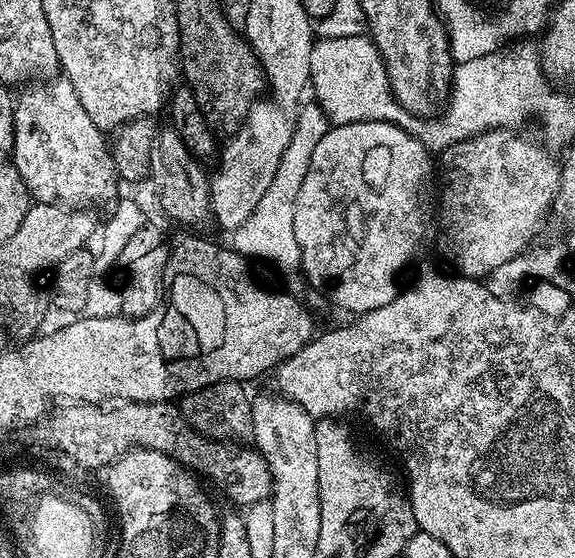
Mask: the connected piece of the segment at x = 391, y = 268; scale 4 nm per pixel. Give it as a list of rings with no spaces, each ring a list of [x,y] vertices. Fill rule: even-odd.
[[[355,122],[354,124],[339,124],[328,129],[317,140],[317,145],[313,148],[313,153],[309,156],[309,165],[304,165],[301,174],[301,185],[299,186],[299,194],[295,198],[295,206],[293,207],[293,229],[295,230],[295,242],[299,242],[299,250],[301,251],[301,272],[305,280],[317,292],[322,292],[327,299],[333,304],[338,304],[341,308],[346,308],[352,314],[364,314],[371,310],[379,310],[379,306],[387,306],[387,302],[391,302],[397,297],[399,285],[397,285],[397,275],[404,270],[409,264],[409,259],[416,254],[421,248],[421,243],[425,240],[425,235],[429,232],[429,223],[435,220],[435,160],[429,149],[423,146],[421,140],[411,138],[411,134],[407,134],[407,130],[399,130],[399,126],[391,126],[387,122]]]

